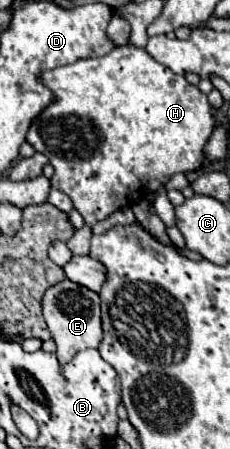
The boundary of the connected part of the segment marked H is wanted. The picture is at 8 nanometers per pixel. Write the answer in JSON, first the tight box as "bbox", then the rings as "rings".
{"bbox":[26,45,214,255],"rings":[[[118,45],[104,57],[80,59],[72,65],[42,71],[40,81],[52,89],[54,101],[32,121],[26,141],[50,159],[54,167],[50,183],[66,195],[70,193],[74,207],[84,217],[84,227],[68,241],[68,249],[74,255],[88,255],[92,225],[100,219],[106,219],[118,207],[132,205],[140,199],[140,193],[154,193],[174,173],[200,169],[204,145],[214,129],[214,109],[198,87],[160,65],[144,47]]]}

